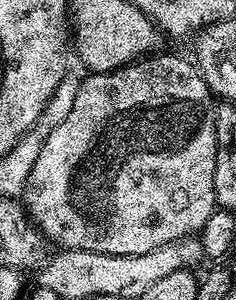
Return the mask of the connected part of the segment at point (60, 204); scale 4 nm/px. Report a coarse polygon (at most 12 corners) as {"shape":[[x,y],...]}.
{"shape":[[195,61],[89,73],[22,195],[65,250],[195,235],[217,99]]}

